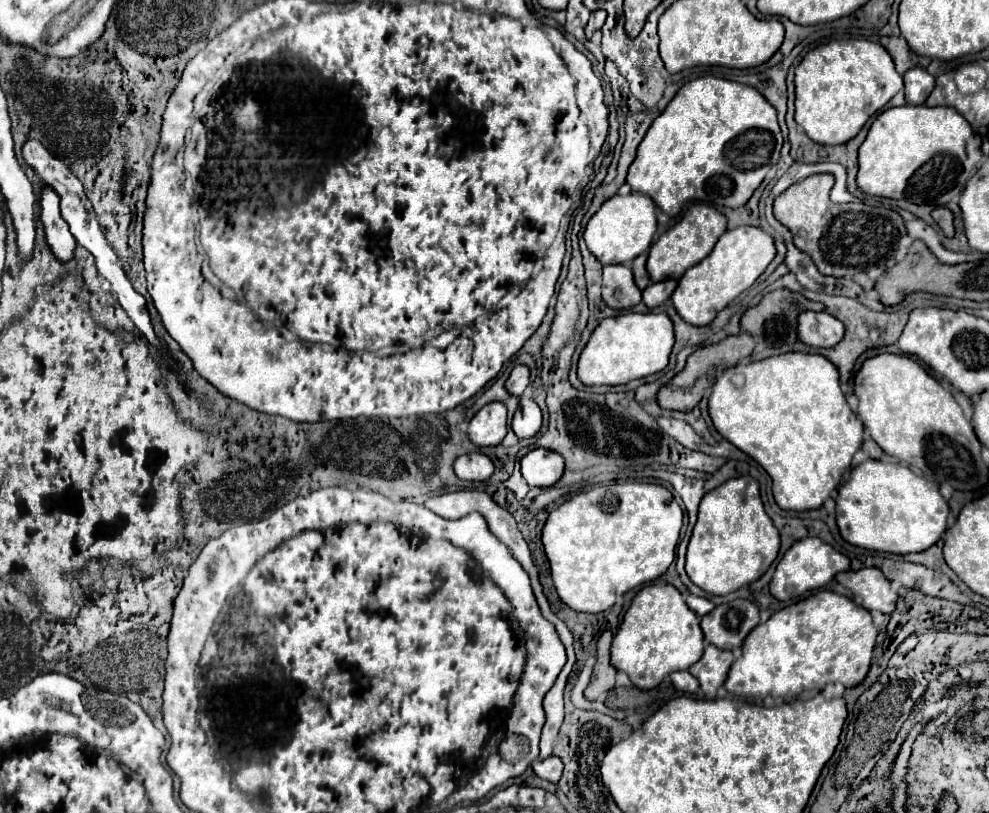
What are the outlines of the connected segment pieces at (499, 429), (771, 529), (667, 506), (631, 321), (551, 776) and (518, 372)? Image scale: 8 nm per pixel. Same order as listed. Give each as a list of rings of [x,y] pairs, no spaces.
[[[504,402],[486,404],[468,424],[470,440],[476,446],[498,446],[506,436],[506,412]]]
[[[752,476],[732,478],[714,488],[700,502],[698,522],[686,554],[688,578],[708,594],[730,594],[758,580],[780,550],[780,536],[760,500],[760,486]]]
[[[612,482],[610,486],[594,486],[574,494],[560,508],[550,512],[542,530],[542,542],[558,596],[578,612],[596,614],[608,610],[616,600],[616,592],[627,592],[649,583],[668,570],[674,560],[680,528],[682,508],[674,500],[672,492],[658,484]]]
[[[620,314],[614,318],[604,318],[592,332],[586,348],[580,354],[578,378],[586,386],[616,386],[626,384],[636,378],[652,376],[664,370],[670,362],[670,352],[674,348],[674,324],[662,314]]]
[[[550,756],[542,762],[534,762],[534,772],[544,778],[544,780],[550,780],[550,782],[558,782],[560,776],[562,776],[562,770],[564,770],[564,762],[558,758],[558,756]]]
[[[518,364],[514,366],[508,382],[506,382],[506,388],[508,392],[516,394],[516,396],[522,396],[522,392],[526,390],[526,386],[530,384],[530,368],[524,366],[524,364]]]

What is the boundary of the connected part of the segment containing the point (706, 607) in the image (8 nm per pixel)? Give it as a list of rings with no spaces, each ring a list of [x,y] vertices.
[[[690,596],[686,602],[698,616],[704,616],[704,614],[708,614],[714,608],[712,602],[708,602],[706,598],[700,598],[700,596]]]

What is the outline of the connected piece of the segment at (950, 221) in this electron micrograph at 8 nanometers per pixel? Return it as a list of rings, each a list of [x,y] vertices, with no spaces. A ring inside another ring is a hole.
[[[936,208],[934,212],[932,212],[932,216],[934,216],[934,220],[936,220],[936,224],[944,230],[944,234],[948,236],[948,238],[952,238],[954,236],[954,214],[948,210],[948,208]]]

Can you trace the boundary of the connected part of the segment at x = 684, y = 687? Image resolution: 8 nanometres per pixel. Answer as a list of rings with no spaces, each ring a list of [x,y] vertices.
[[[688,670],[672,672],[672,674],[670,674],[670,680],[672,680],[672,684],[674,684],[678,690],[682,690],[682,692],[694,694],[694,692],[698,690],[698,680],[696,680]]]

